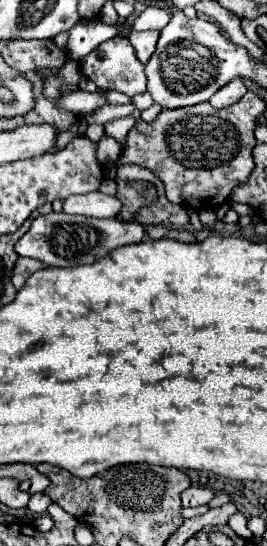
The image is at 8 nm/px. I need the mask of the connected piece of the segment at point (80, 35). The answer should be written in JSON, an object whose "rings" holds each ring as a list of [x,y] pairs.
{"rings":[[[80,20],[80,26],[76,26],[74,32],[70,32],[68,40],[68,52],[70,56],[82,60],[84,54],[98,48],[102,42],[116,38],[122,32],[122,24],[104,24],[100,20]]]}

